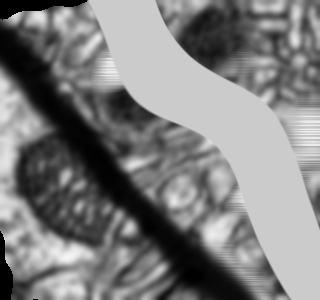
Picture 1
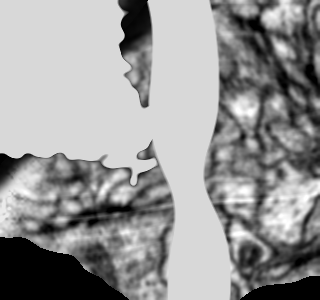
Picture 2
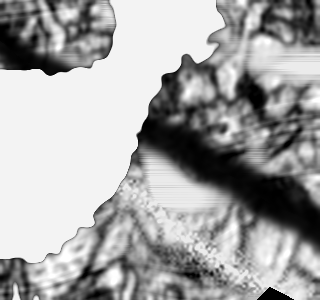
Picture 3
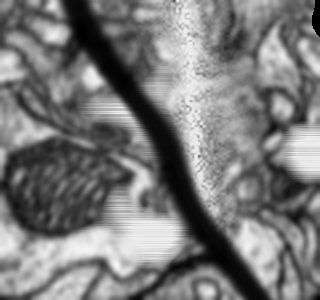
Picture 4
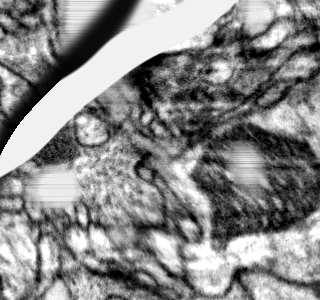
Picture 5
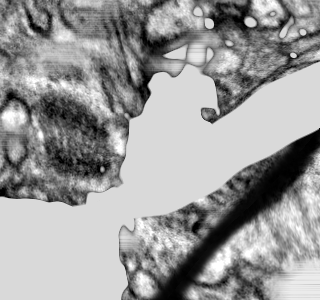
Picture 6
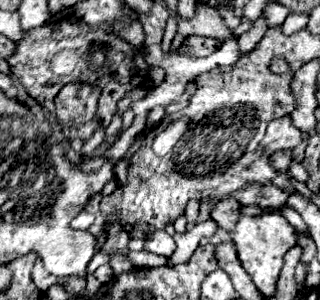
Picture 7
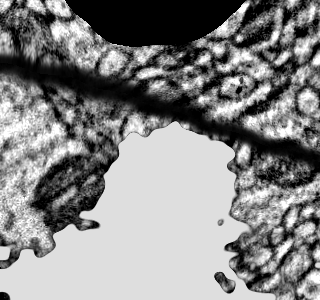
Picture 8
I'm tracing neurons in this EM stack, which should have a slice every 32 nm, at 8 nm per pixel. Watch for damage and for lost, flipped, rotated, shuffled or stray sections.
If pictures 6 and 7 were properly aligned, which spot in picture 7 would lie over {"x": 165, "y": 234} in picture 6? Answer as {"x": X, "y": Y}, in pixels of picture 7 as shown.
{"x": 141, "y": 192}

